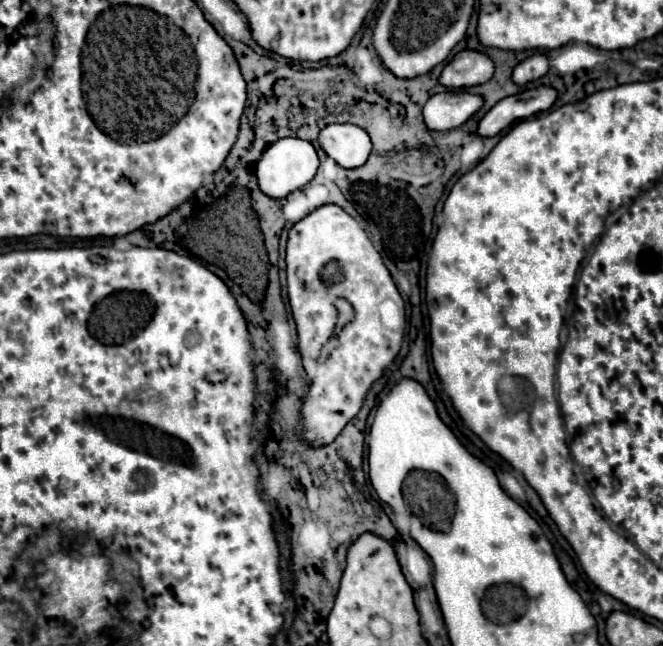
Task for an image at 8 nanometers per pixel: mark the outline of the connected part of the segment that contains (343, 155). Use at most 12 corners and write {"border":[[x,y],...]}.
{"border":[[328,124],[318,144],[342,168],[362,166],[372,150],[366,130]]}

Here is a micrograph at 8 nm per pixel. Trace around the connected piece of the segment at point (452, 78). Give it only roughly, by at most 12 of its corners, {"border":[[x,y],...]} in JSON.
{"border":[[462,50],[444,66],[440,84],[470,88],[488,82],[486,54]]}

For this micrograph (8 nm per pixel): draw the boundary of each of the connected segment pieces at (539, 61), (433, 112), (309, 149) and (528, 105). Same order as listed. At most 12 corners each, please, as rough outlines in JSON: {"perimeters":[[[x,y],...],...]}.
{"perimeters":[[[534,54],[514,68],[512,82],[524,86],[548,72],[548,58]],[[470,92],[430,96],[428,130],[452,130],[482,108]],[[280,138],[256,166],[260,190],[284,198],[318,170],[314,146]],[[524,90],[500,100],[480,122],[478,136],[496,136],[516,120],[550,110],[556,90]]]}

